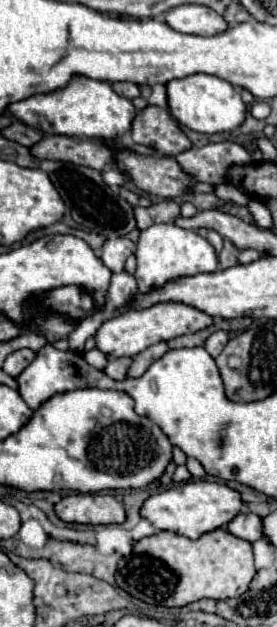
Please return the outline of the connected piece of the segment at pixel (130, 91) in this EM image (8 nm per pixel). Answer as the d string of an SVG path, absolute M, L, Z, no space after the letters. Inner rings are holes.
M114 82L112 88L114 88L116 94L120 94L120 96L124 96L128 100L134 100L134 98L140 96L140 88L136 84L132 84L132 82Z

